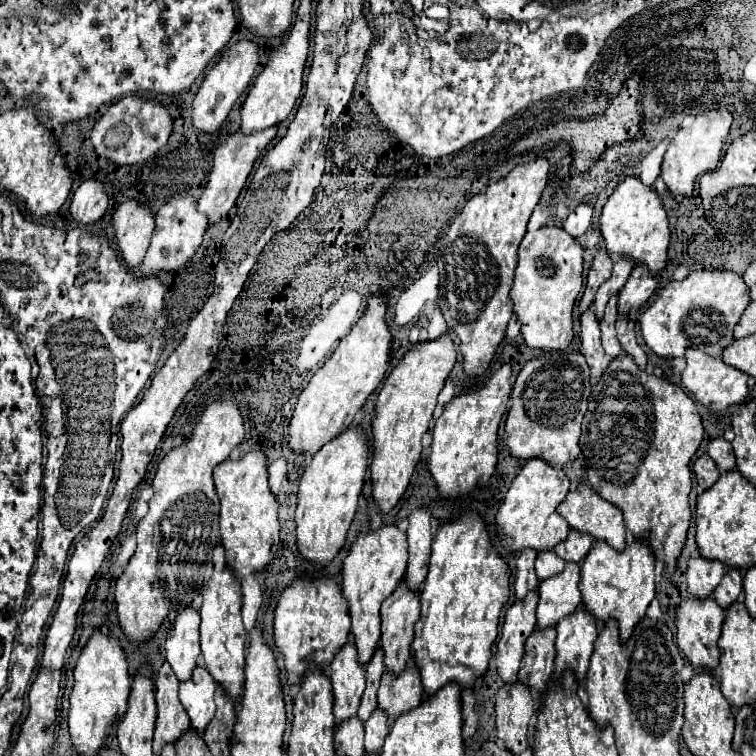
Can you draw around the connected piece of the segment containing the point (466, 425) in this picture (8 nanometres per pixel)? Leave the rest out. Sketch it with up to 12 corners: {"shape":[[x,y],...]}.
{"shape":[[511,366],[443,406],[429,470],[441,496],[489,482]]}

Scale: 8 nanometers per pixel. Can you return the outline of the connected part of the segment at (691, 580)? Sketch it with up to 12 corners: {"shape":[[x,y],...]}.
{"shape":[[699,554],[689,558],[687,588],[707,598],[725,574],[725,564]]}

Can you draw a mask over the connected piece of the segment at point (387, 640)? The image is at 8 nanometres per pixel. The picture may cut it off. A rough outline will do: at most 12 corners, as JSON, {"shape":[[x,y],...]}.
{"shape":[[405,580],[381,606],[381,648],[389,672],[411,658],[419,590]]}

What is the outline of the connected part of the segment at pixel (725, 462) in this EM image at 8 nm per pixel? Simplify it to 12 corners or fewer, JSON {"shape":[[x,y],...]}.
{"shape":[[723,436],[709,442],[707,454],[721,472],[735,470],[735,452]]}

